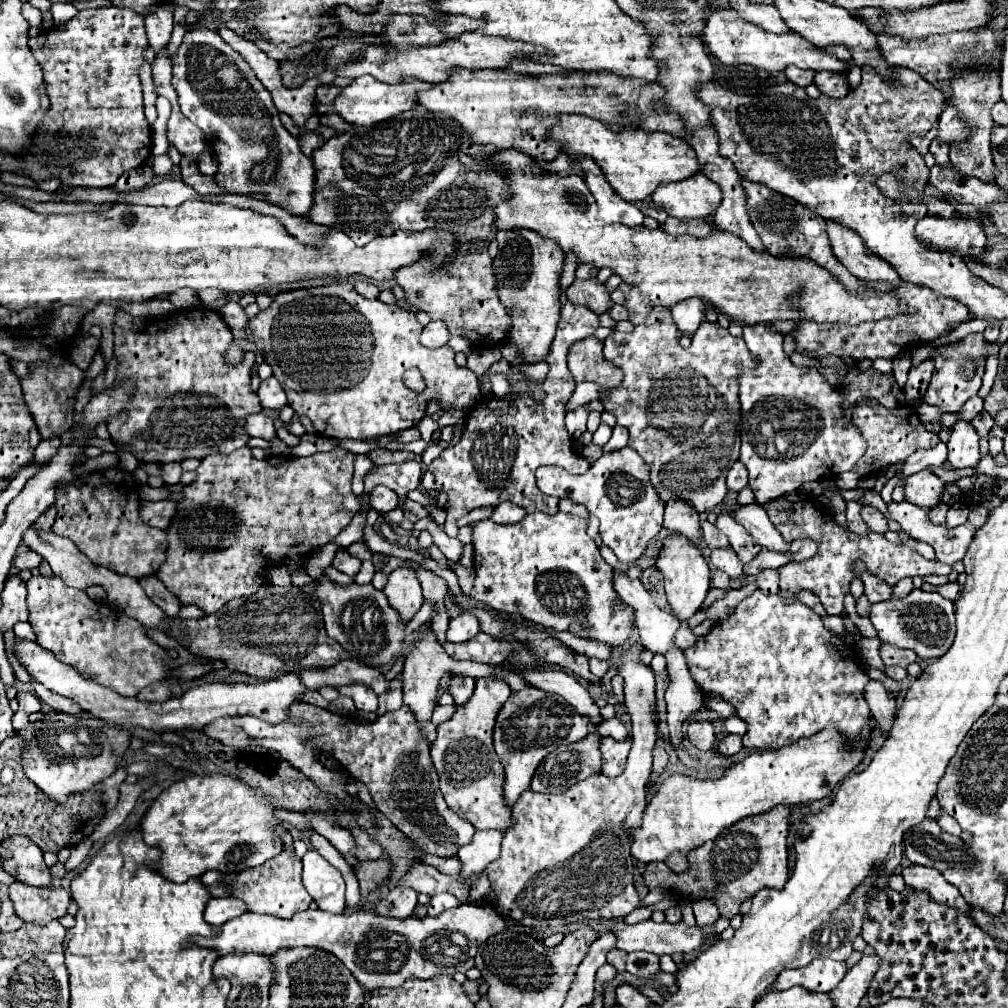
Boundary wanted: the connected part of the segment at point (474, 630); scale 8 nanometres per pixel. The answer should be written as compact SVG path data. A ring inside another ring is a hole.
M461 612L459 616L451 618L449 622L449 630L447 630L447 640L451 642L465 642L473 636L477 636L481 632L479 620L473 612Z

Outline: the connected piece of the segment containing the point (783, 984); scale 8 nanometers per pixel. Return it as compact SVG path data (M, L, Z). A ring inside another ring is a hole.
M817 958L805 968L785 970L775 980L775 990L787 990L791 986L803 986L815 992L831 992L847 974L847 964L831 958Z

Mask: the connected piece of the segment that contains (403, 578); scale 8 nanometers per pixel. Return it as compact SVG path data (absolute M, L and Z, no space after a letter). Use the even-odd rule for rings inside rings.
M403 560L403 564L389 574L389 580L383 588L389 604L393 604L393 608L397 608L401 616L405 616L405 620L411 620L423 604L421 584L417 580L413 564L413 560Z

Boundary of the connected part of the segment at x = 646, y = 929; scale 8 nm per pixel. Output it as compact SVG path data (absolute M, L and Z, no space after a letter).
M645 920L633 926L619 922L617 926L613 926L613 932L617 932L617 948L625 952L645 950L657 956L675 952L695 954L707 940L703 928L687 926L685 922L657 924L653 920Z

